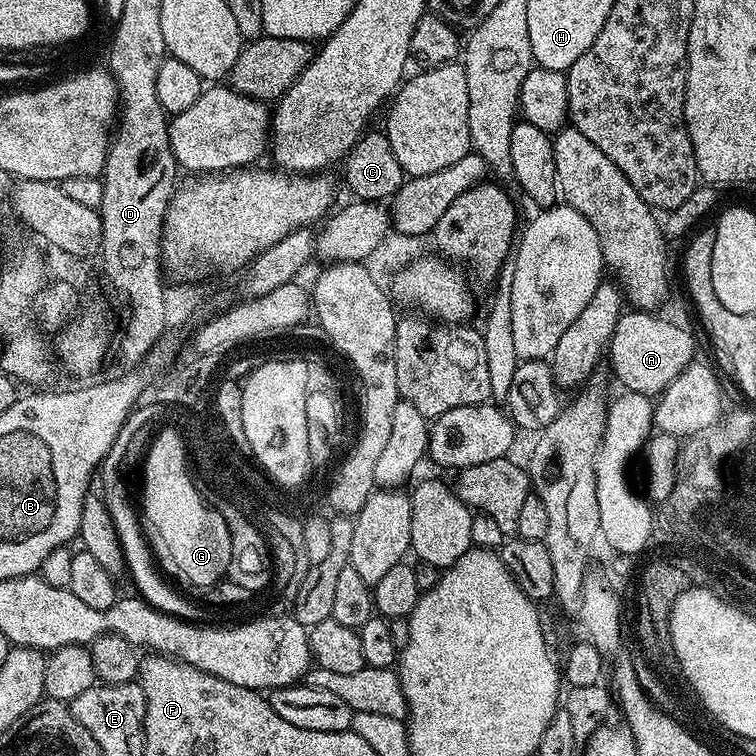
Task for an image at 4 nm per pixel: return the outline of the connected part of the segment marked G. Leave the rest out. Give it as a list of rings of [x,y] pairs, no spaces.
[[[176,428],[157,431],[149,443],[142,460],[142,520],[147,527],[148,524],[152,527],[150,547],[159,567],[173,581],[181,580],[184,584],[207,590],[227,577],[231,548],[228,547],[228,532],[224,532],[224,524],[220,524],[220,516],[216,516],[216,512],[208,512],[208,508],[200,504],[200,494],[194,480],[184,476],[184,456],[180,456],[184,447],[184,438]]]

